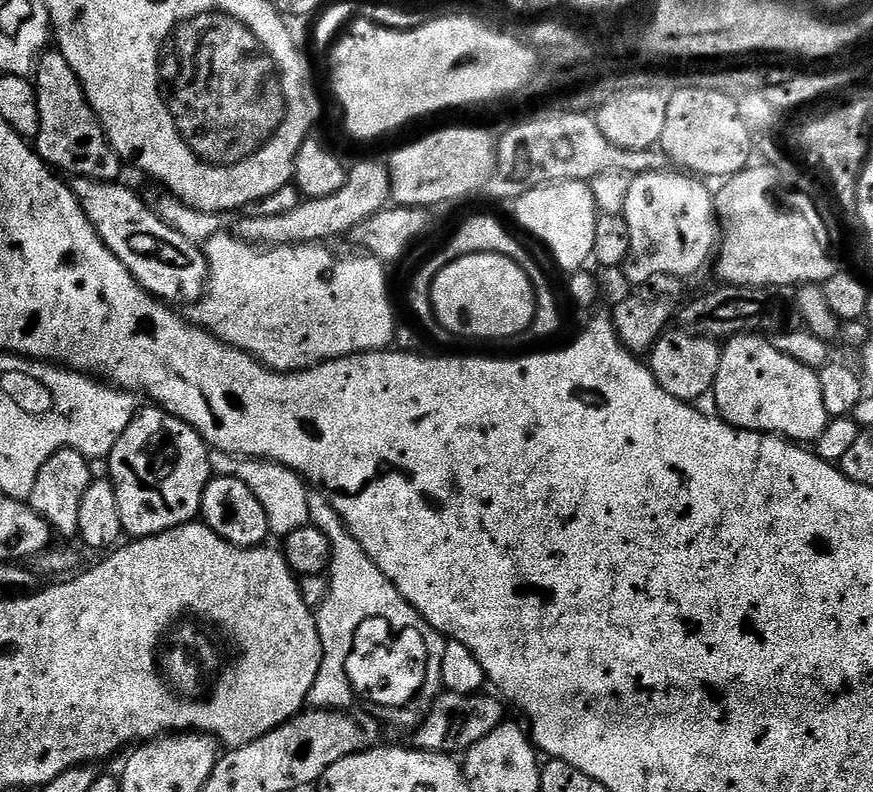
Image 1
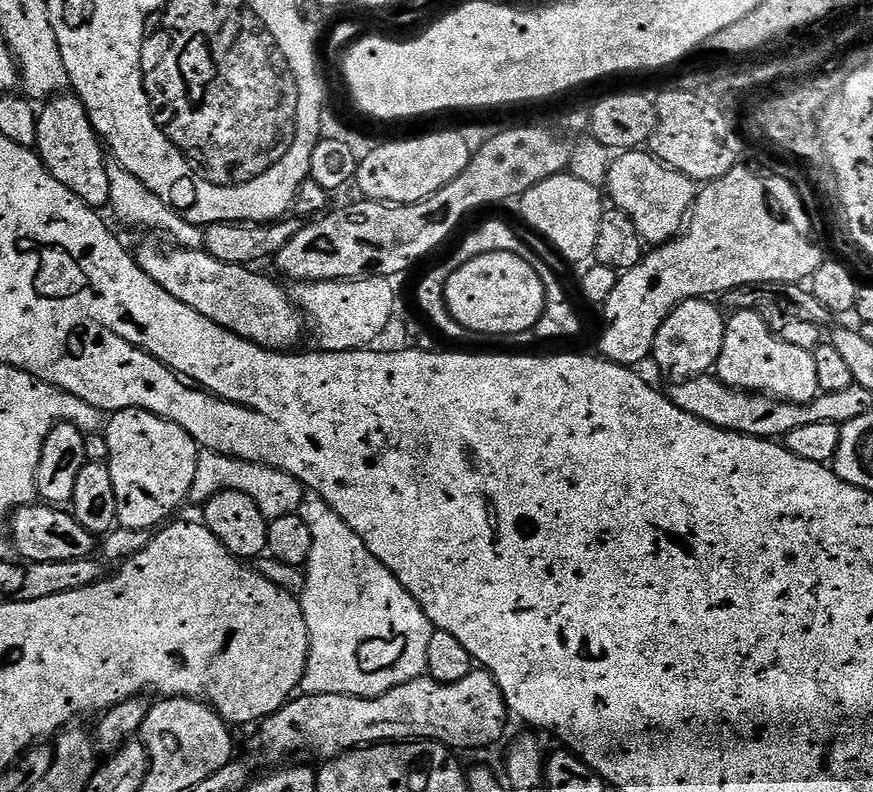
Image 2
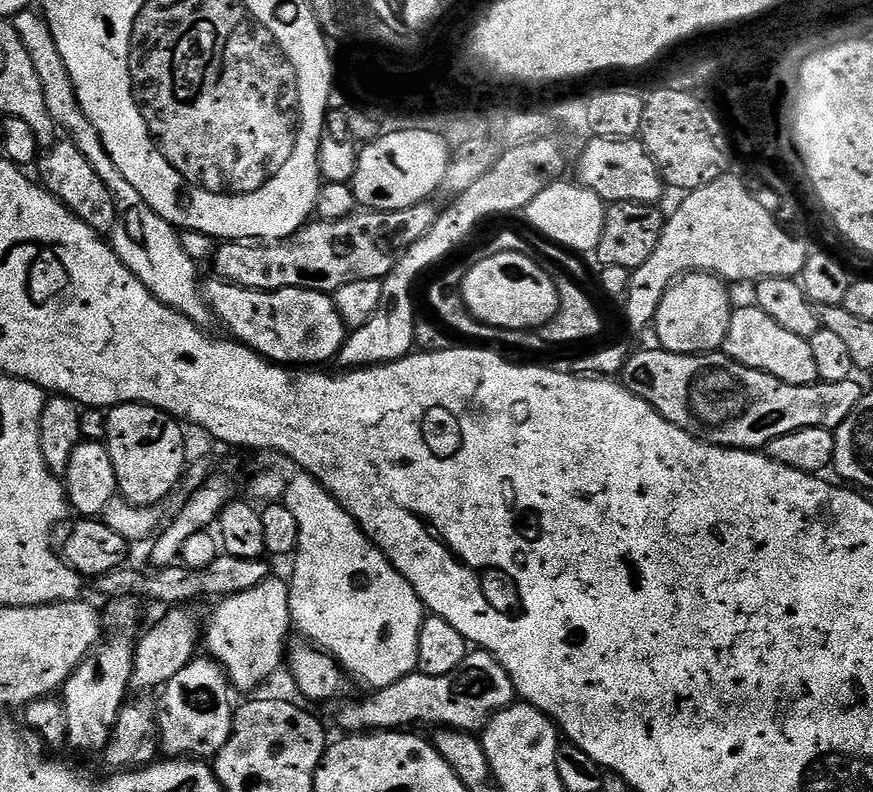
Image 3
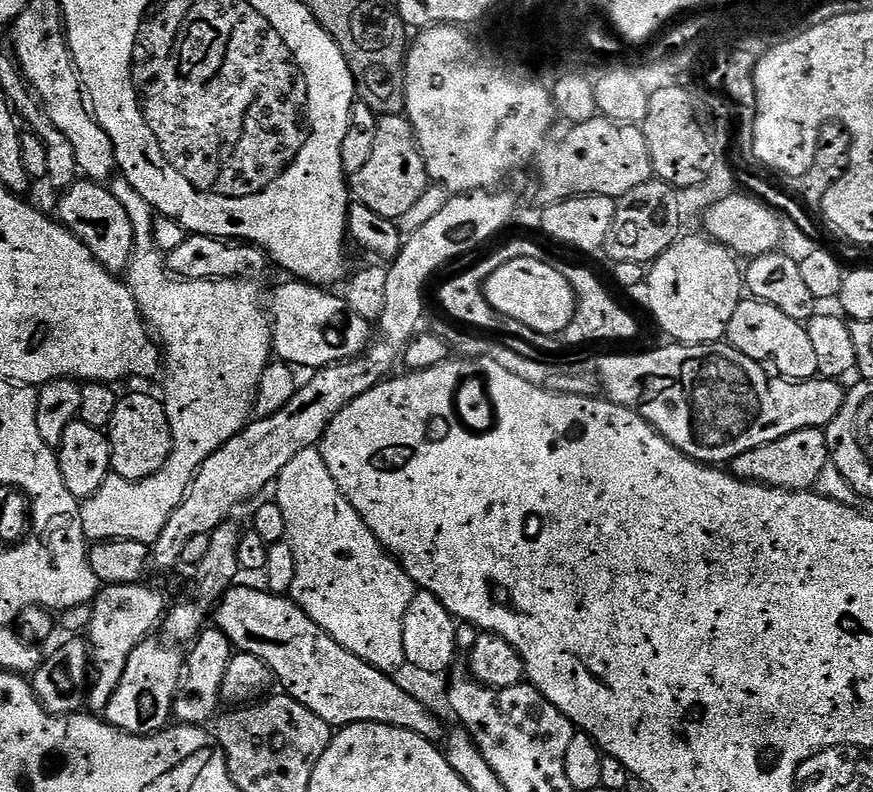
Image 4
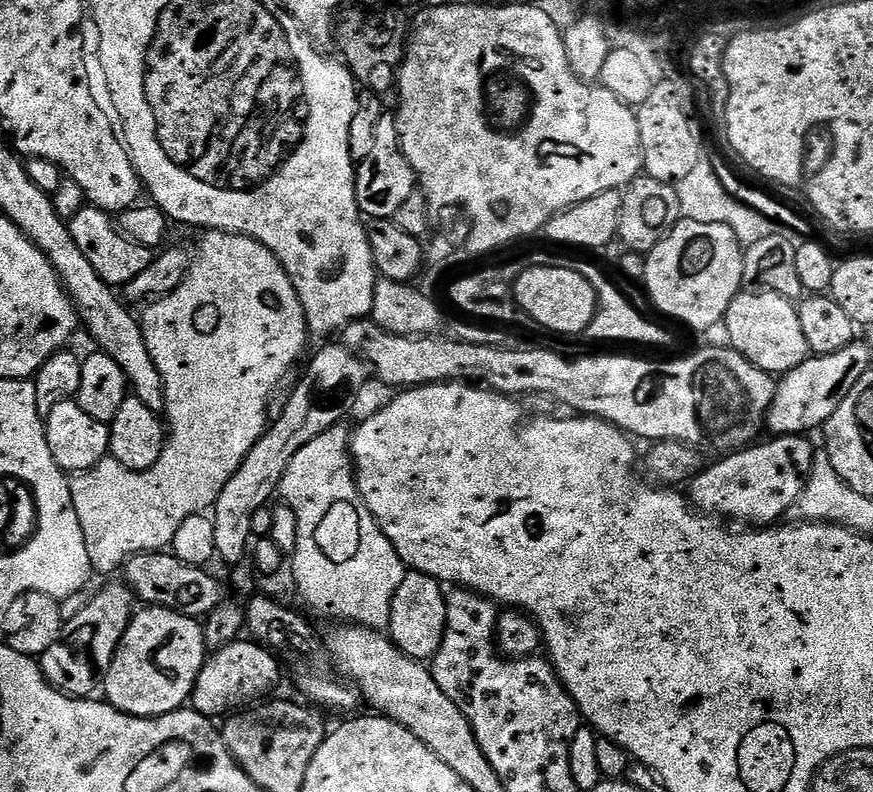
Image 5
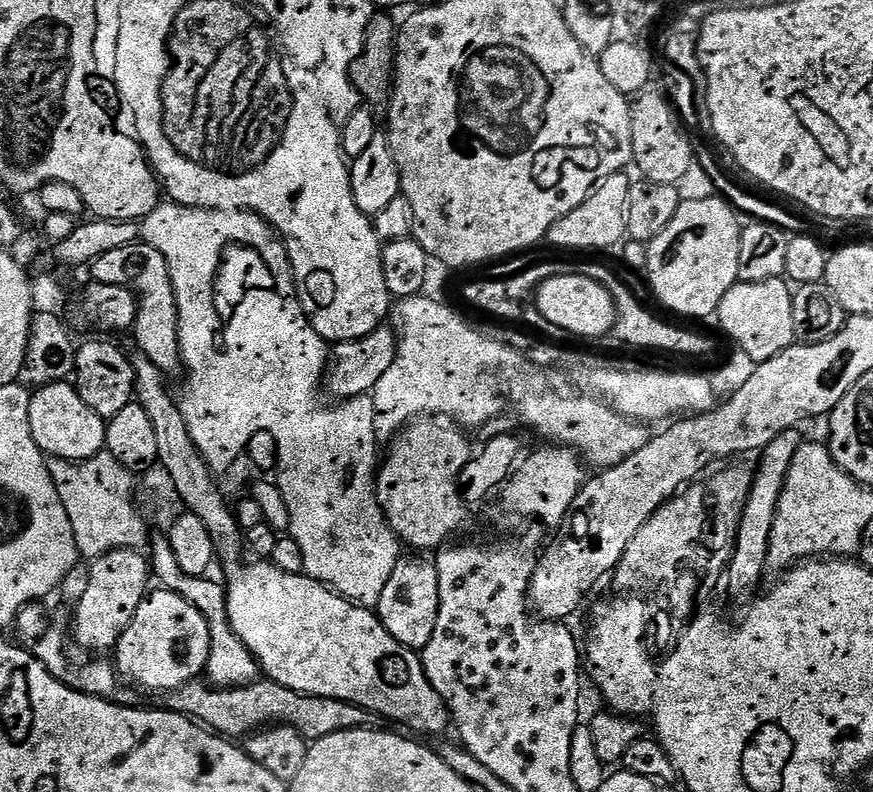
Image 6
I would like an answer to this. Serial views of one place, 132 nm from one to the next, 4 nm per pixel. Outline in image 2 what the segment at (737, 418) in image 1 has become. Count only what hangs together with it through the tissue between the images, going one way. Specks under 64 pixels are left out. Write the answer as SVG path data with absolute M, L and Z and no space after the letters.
M736 312L727 317L715 375L722 383L742 392L759 392L791 404L808 404L821 395L811 352L790 346L756 312Z

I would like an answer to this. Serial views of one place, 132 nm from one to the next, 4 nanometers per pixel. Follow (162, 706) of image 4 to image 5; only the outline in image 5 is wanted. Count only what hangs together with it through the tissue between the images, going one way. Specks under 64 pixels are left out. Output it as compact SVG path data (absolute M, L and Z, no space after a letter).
M144 606L141 609L141 612L139 609L133 615L127 630L124 631L124 636L120 639L114 658L110 662L110 670L104 676L102 696L119 712L125 712L131 716L170 714L185 707L192 699L195 682L206 661L204 630L199 619L183 616L182 613L169 608Z

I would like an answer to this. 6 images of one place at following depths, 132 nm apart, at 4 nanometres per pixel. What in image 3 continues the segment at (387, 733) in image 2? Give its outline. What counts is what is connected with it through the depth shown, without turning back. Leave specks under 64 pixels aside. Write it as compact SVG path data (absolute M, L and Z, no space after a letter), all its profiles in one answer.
M469 651L467 658L450 674L427 676L415 671L385 688L375 689L365 700L349 699L339 705L336 724L348 734L373 730L408 730L411 724L436 724L437 729L457 728L460 732L479 733L496 712L509 708L517 699L510 674L489 652Z

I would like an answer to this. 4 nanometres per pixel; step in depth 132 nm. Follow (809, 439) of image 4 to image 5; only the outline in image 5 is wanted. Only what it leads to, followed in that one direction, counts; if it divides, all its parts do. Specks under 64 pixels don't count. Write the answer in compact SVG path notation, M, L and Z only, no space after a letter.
M804 434L772 436L765 444L756 442L721 455L717 464L696 473L690 484L691 503L717 518L745 520L748 526L775 525L779 516L791 513L810 478L817 449L808 439Z

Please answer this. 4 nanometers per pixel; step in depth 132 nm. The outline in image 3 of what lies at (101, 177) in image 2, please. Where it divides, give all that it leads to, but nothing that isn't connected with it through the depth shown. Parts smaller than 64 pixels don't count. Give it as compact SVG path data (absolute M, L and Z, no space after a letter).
M64 138L52 145L39 157L40 168L39 183L43 184L49 192L53 192L65 206L73 212L90 230L101 234L111 233L116 221L116 203L102 178L94 174L94 166L86 162L82 150L74 146L72 141Z

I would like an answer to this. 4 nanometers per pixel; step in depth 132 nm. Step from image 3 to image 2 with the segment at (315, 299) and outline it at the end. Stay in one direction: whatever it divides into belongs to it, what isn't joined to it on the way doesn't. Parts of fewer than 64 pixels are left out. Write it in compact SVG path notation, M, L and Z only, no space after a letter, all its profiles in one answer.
M144 234L140 245L134 248L136 264L166 294L174 294L178 302L186 302L198 314L206 314L210 322L230 330L244 340L253 340L269 350L292 350L297 347L300 335L306 332L306 321L295 299L288 296L272 280L251 272L242 264L218 262L200 248L183 248L160 234Z

